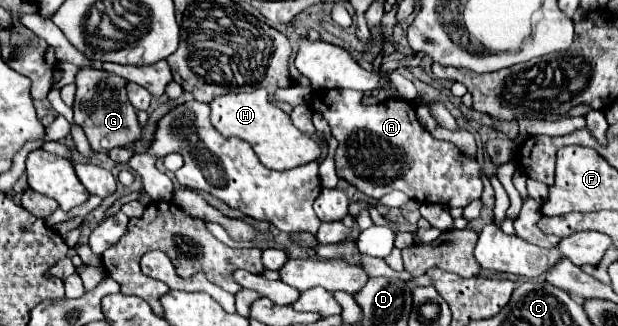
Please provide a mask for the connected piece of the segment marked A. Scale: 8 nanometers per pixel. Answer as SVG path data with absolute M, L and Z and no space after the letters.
M351 89L315 91L313 109L331 125L331 135L339 141L335 151L337 175L371 199L391 191L403 191L419 203L441 203L443 207L465 207L483 193L481 165L465 157L449 141L439 141L425 131L415 115L415 107L403 99L387 99L375 105L361 105L361 93Z

